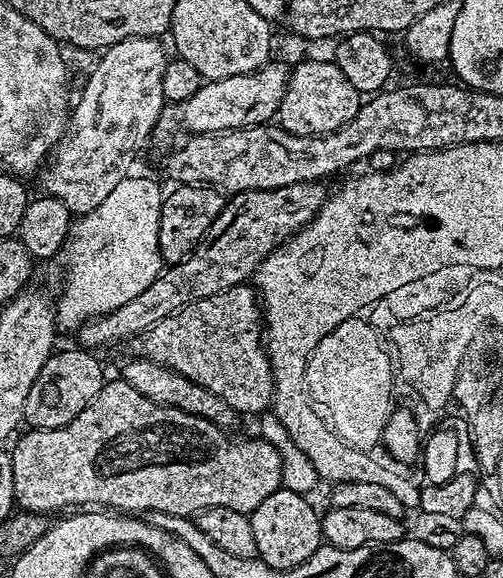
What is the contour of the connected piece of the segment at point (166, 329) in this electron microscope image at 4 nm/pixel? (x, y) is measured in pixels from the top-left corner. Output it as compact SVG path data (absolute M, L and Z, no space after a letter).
M247 283L235 284L217 296L202 298L170 318L162 318L150 330L130 341L131 355L166 366L202 386L211 396L222 398L226 406L233 408L241 417L259 417L272 406L272 367L268 361L265 341L262 339L262 308L258 303L258 292Z

